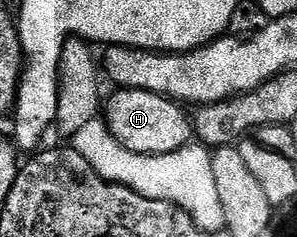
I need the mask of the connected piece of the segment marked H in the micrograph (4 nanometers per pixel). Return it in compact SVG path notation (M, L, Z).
M117 88L112 92L114 94L106 102L104 99L103 117L111 136L115 136L115 140L119 140L127 152L163 156L167 152L179 152L179 148L194 141L193 124L182 103L155 92L143 92L139 88Z

